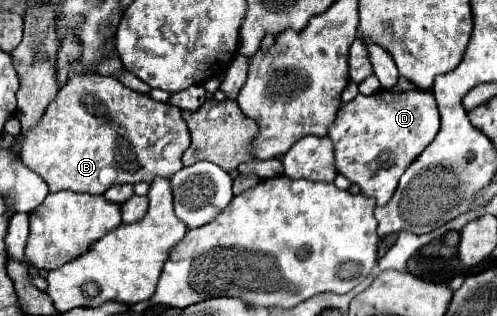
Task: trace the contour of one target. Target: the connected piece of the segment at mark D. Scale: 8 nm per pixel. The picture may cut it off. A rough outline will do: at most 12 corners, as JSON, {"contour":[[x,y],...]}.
{"contour":[[432,92],[338,110],[336,170],[388,204],[440,130]]}

